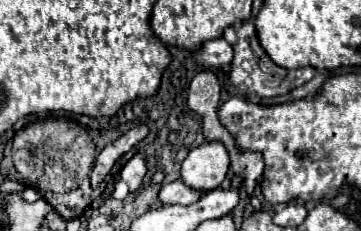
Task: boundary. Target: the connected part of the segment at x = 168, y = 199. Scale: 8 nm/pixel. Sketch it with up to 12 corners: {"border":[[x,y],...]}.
{"border":[[182,181],[162,185],[162,205],[192,205],[202,195],[184,187]]}

